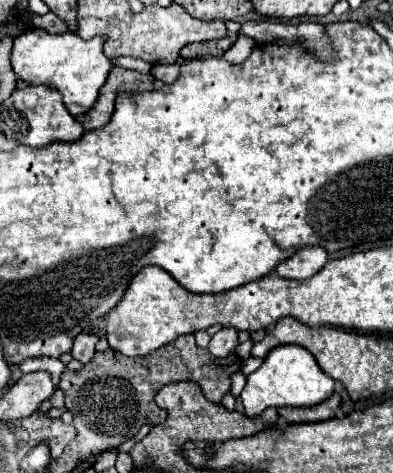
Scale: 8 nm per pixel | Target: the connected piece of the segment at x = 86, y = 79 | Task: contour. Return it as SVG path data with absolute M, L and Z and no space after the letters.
M32 28L14 38L10 64L18 80L26 84L44 84L56 88L64 98L66 110L72 116L78 116L94 106L98 90L106 82L106 76L112 68L110 60L102 52L102 44L104 38L100 36L92 40L82 40L72 32L46 34L46 30Z

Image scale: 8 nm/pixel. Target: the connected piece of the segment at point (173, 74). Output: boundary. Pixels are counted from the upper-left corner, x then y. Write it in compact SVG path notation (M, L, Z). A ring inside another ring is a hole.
M156 64L156 66L152 66L150 74L152 74L154 78L162 80L164 84L172 84L172 82L178 78L178 74L180 74L180 64L170 64L170 66L160 66L160 64Z

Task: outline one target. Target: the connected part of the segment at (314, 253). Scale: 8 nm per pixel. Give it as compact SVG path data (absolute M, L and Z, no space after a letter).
M306 246L300 248L292 258L280 262L274 272L282 278L294 278L294 280L306 280L314 276L324 264L328 262L328 252L320 246Z

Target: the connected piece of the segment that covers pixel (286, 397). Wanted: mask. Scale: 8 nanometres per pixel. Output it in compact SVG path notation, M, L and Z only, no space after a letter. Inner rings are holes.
M286 344L270 350L270 354L264 358L264 364L246 378L246 386L240 398L242 398L246 416L254 418L262 414L262 410L266 410L268 406L276 406L276 408L314 406L326 400L332 392L334 392L334 380L320 370L314 356L296 344Z

